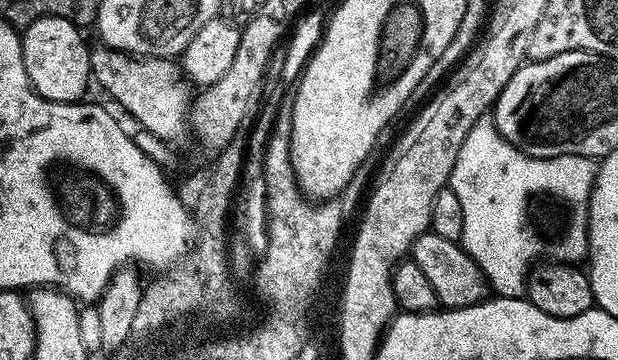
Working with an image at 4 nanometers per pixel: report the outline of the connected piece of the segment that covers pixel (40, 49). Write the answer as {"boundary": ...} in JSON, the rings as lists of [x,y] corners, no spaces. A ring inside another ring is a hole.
{"boundary":[[[42,16],[22,31],[20,44],[26,73],[39,95],[59,103],[78,103],[93,82],[90,47],[84,44],[81,28],[58,16]]]}

